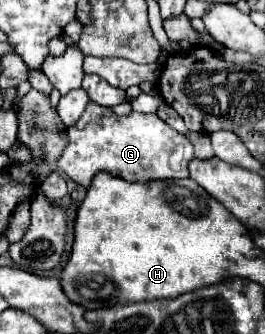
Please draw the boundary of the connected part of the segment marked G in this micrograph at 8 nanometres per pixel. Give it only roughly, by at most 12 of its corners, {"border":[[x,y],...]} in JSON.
{"border":[[87,105],[57,167],[89,189],[105,171],[189,177],[191,141],[157,115]]}

